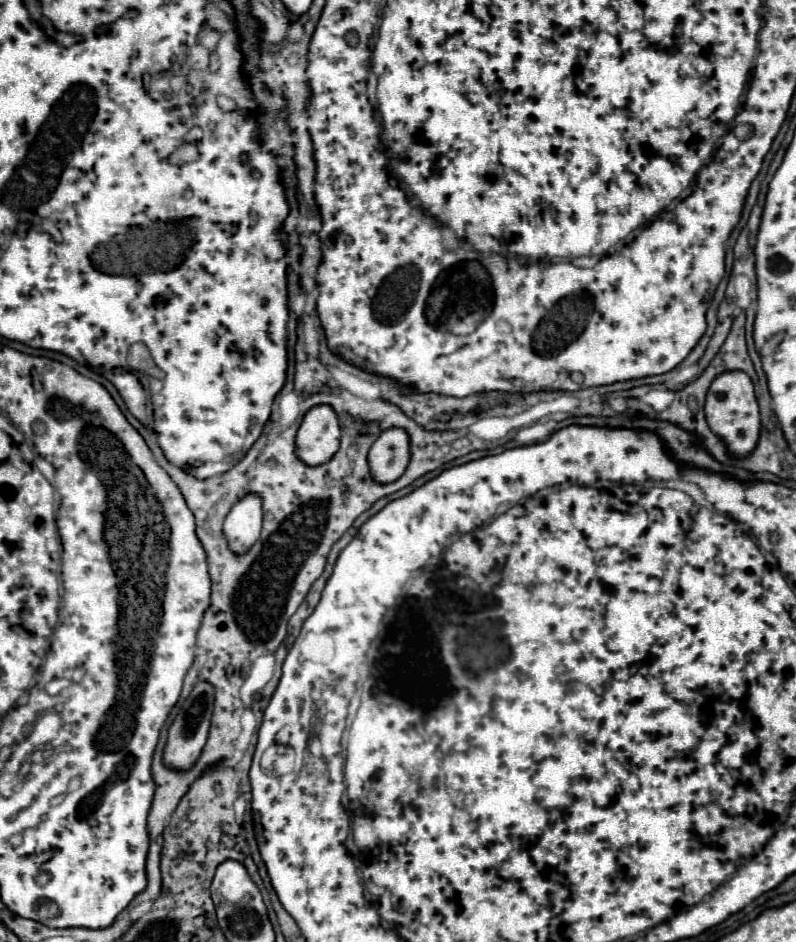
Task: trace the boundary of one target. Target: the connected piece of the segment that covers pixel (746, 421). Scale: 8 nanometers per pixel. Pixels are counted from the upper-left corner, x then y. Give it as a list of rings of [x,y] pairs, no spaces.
[[[731,371],[719,375],[707,393],[705,403],[705,415],[711,431],[723,439],[727,445],[727,453],[731,457],[747,457],[755,449],[759,441],[761,431],[761,417],[759,417],[759,405],[753,393],[753,383],[747,373],[743,371]]]

